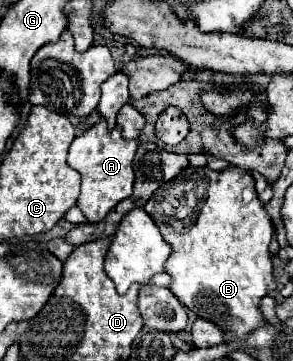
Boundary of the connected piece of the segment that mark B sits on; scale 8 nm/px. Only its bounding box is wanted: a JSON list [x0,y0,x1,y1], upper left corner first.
[145,167,277,343]

